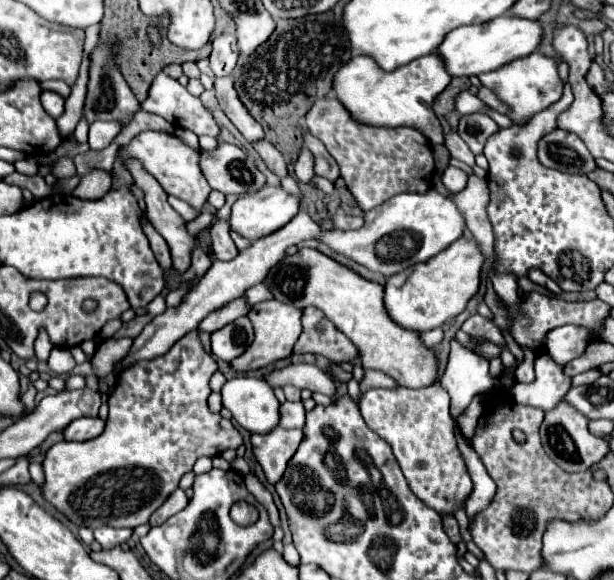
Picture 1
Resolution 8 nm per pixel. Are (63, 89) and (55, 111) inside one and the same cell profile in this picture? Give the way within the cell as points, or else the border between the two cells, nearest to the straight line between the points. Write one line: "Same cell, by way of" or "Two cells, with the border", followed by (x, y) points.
Two cells, with the border (43, 90), (55, 91), (56, 93), (59, 93), (65, 100)

